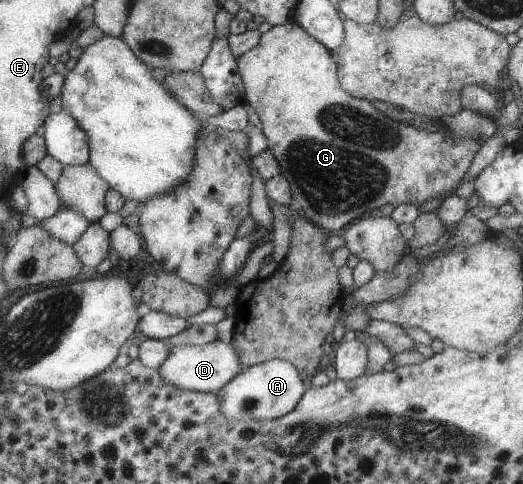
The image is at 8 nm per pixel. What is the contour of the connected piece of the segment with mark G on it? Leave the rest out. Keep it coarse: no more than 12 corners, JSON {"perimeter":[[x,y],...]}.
{"perimeter":[[292,19],[236,60],[294,206],[327,235],[454,193],[481,146],[338,86]]}

